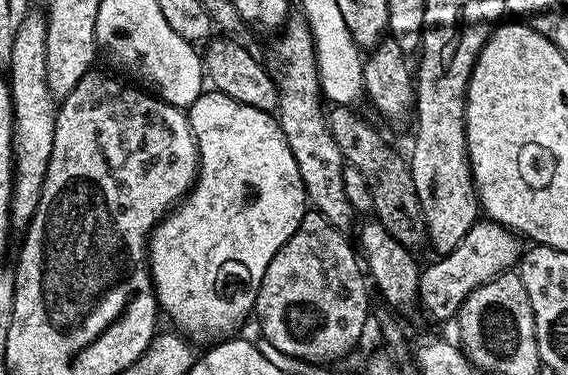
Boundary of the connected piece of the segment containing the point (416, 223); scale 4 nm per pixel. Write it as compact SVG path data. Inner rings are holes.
M334 105L329 108L326 123L330 126L332 137L336 137L336 145L340 145L340 153L347 164L356 169L360 169L360 173L364 173L364 181L368 181L368 189L372 193L372 201L374 202L372 211L377 222L384 225L384 229L388 229L388 233L392 233L392 237L396 237L396 241L400 241L400 245L411 249L417 249L421 243L427 242L426 222L422 216L420 209L420 201L416 197L416 185L412 181L412 173L410 172L410 164L405 158L402 159L386 144L385 139L368 123L365 123L360 116L346 105Z

